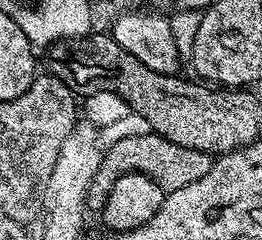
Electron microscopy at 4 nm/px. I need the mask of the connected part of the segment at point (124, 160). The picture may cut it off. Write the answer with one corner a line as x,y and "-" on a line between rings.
157,133
147,135
131,135
131,139
119,139
119,143
108,146
104,150
99,169
91,178
87,187
85,207
89,211
99,211
107,203
107,195
111,195
111,187
115,187
115,179
123,179
128,173
142,173
151,178
166,193
179,191
179,187
187,187
187,183
195,183
195,179
203,179
207,171
211,171
214,158
203,151
184,149
171,144

